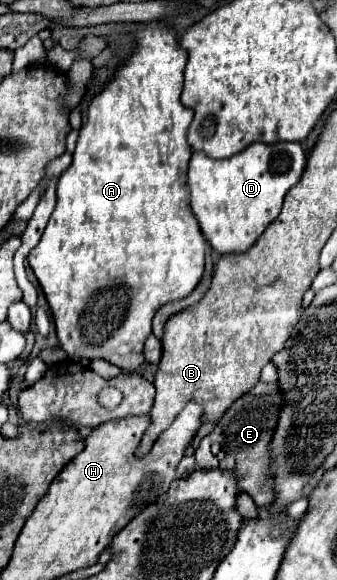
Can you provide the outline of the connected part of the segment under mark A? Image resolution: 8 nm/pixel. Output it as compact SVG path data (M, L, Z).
M151 24L145 30L137 32L139 46L135 48L129 62L119 68L115 78L105 86L101 94L97 94L87 110L87 122L83 124L77 140L77 148L73 152L73 164L59 176L57 182L57 208L49 218L49 224L39 240L39 244L29 254L29 266L33 268L45 298L49 302L49 308L53 312L53 320L57 326L57 338L61 348L67 352L67 356L75 362L89 364L91 360L107 360L115 366L119 366L125 372L133 372L139 366L143 366L143 342L151 332L151 320L155 312L173 300L181 300L193 292L193 288L199 284L205 268L205 238L201 234L201 228L189 208L189 190L187 190L187 164L191 158L191 148L187 144L187 128L193 120L193 110L185 108L179 100L183 90L183 70L187 64L187 52L179 46L175 32L171 28L165 28L161 24Z

